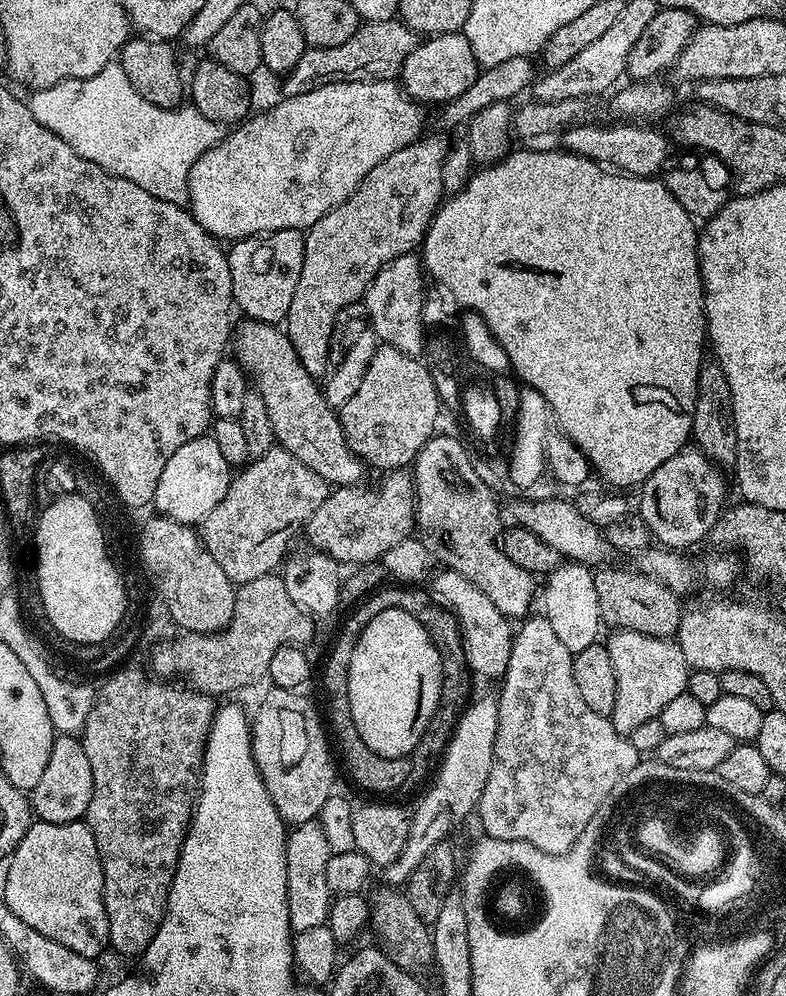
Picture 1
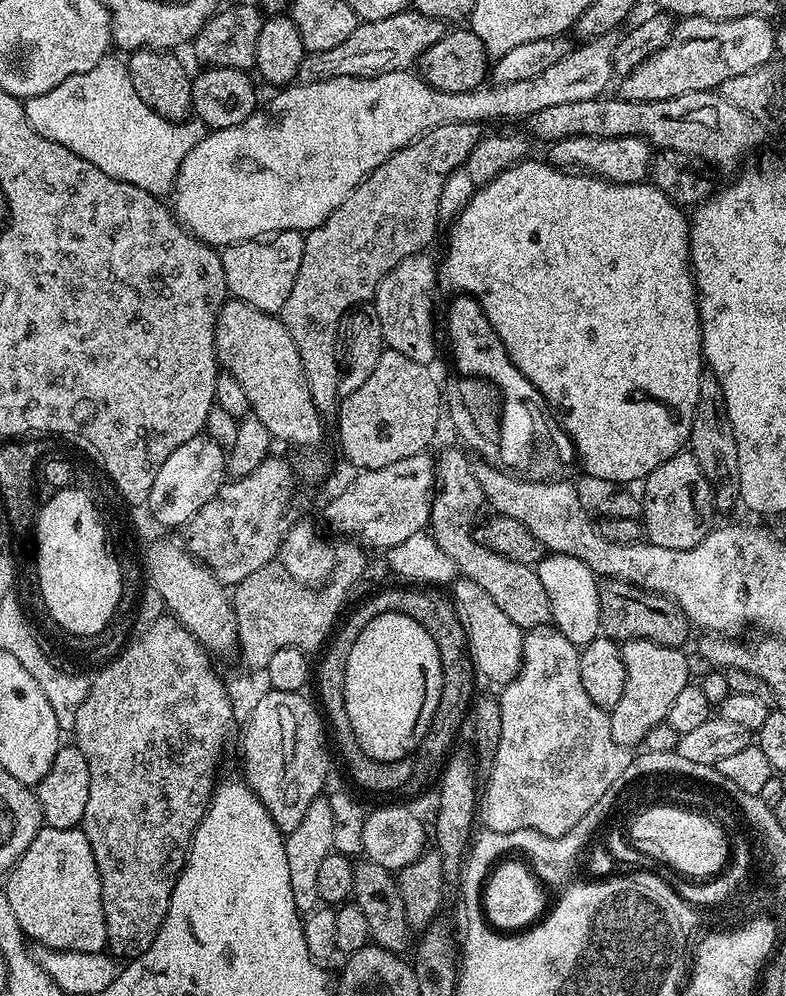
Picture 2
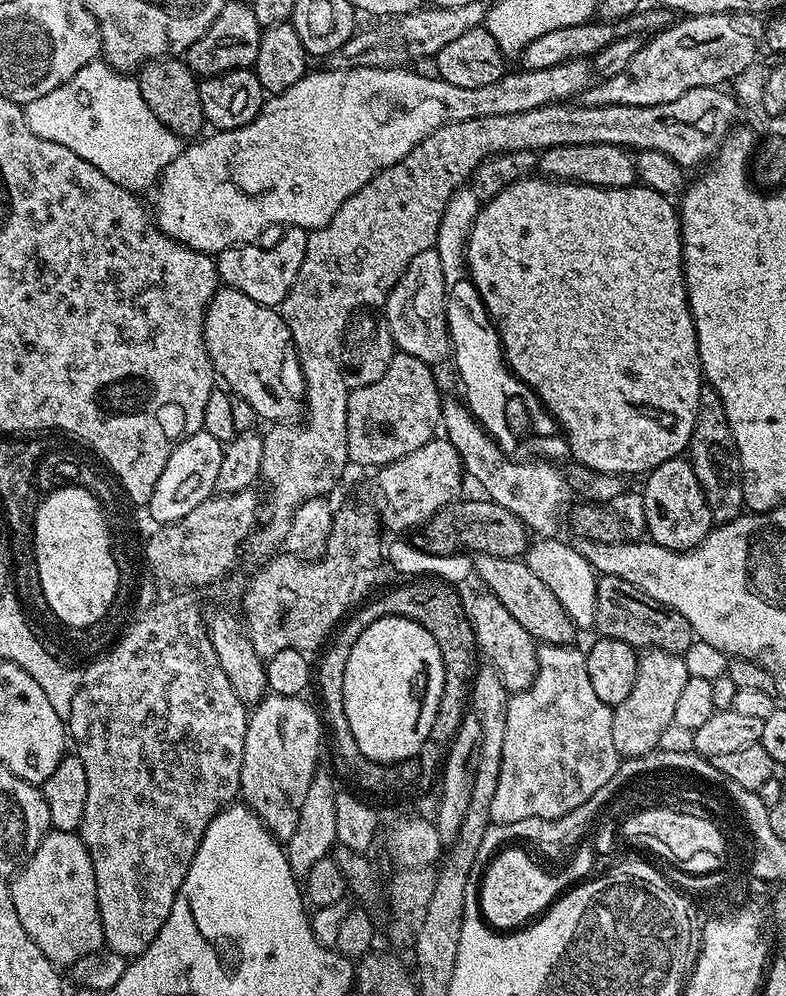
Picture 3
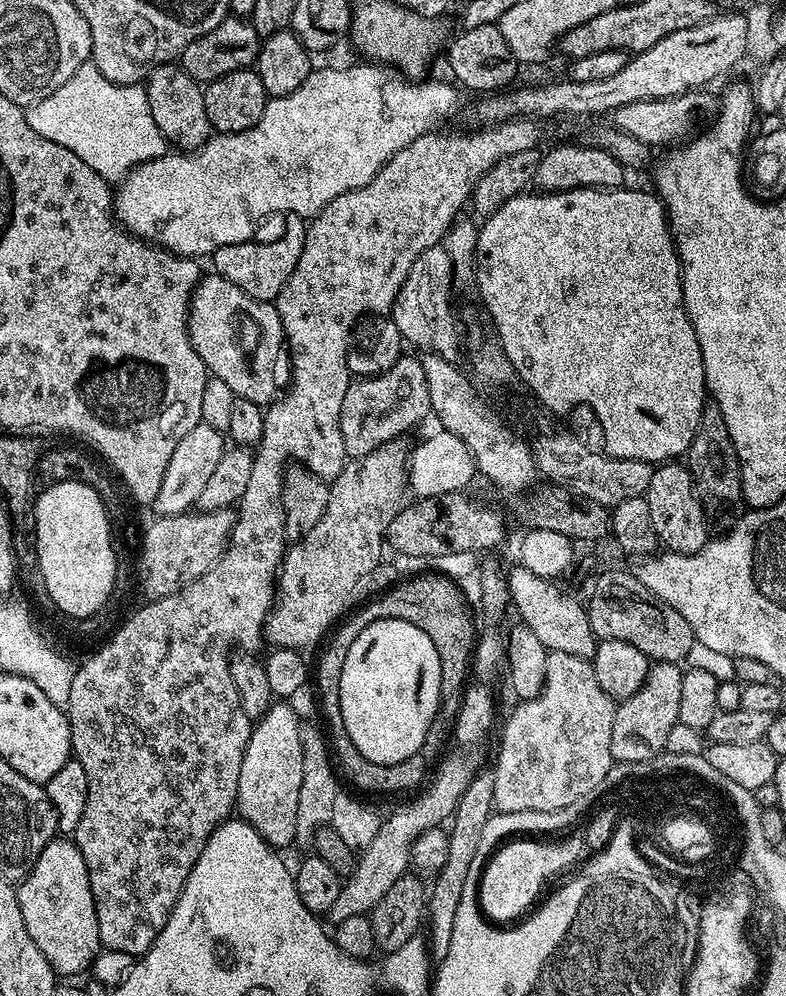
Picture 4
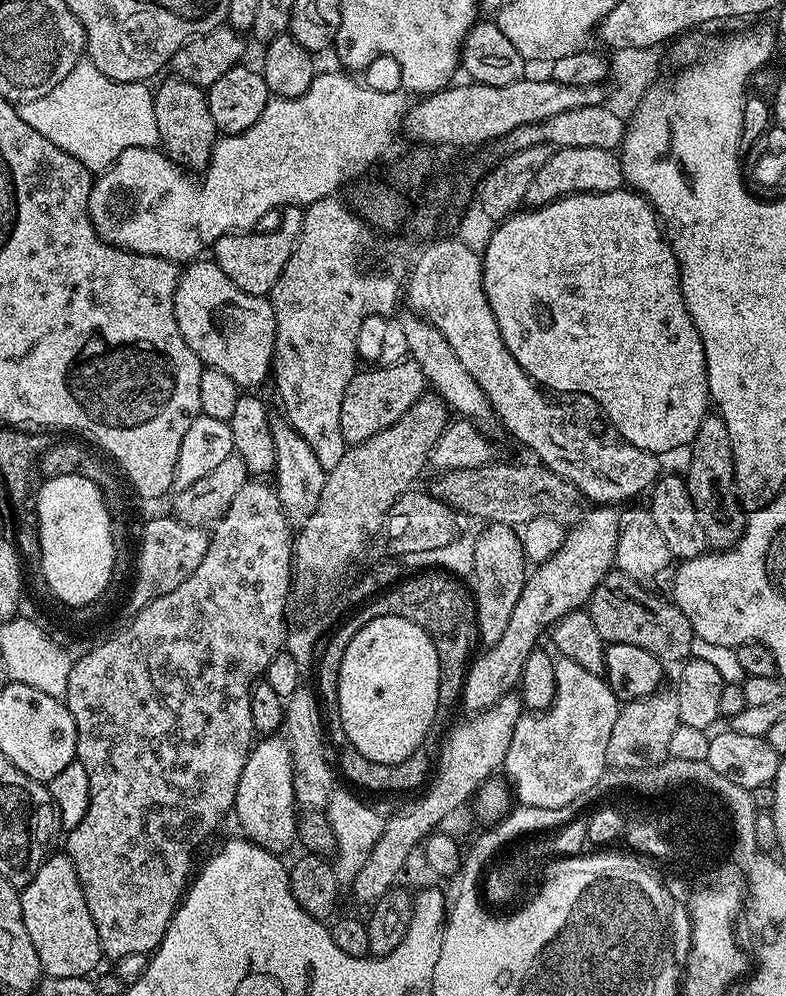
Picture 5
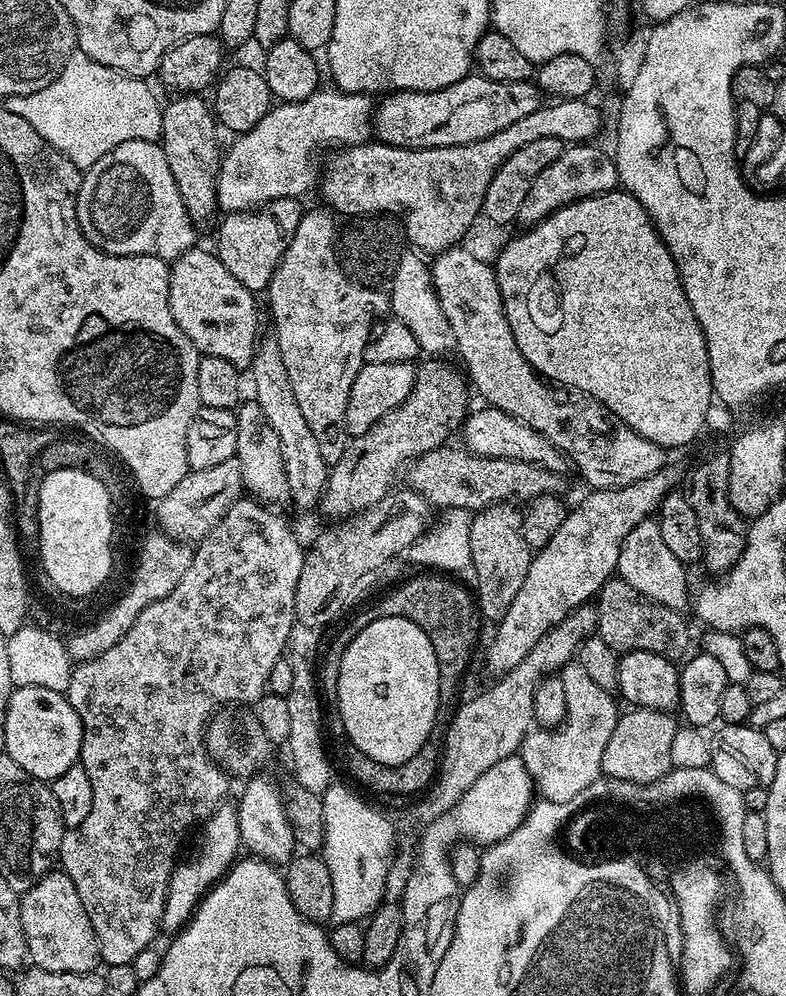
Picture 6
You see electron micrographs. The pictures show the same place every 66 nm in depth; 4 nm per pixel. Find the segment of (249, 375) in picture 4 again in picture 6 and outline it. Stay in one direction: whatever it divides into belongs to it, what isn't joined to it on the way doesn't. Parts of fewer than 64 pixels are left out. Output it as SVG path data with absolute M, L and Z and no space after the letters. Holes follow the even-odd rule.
M193 246L186 250L177 260L170 264L170 282L168 283L168 301L170 310L174 314L174 322L194 342L194 346L200 352L201 356L213 356L214 358L226 358L236 368L247 369L252 363L252 355L256 353L256 346L261 339L260 332L260 308L256 305L257 297L222 266L219 256L215 251L208 252L201 246Z

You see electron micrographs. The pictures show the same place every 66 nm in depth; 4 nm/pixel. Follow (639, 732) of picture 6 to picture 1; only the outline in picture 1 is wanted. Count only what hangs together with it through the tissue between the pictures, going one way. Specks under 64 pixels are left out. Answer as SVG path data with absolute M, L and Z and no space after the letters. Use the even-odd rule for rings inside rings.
M619 630L611 635L606 643L618 678L618 694L614 694L614 710L610 719L618 734L631 737L632 731L642 726L642 722L659 718L662 709L686 691L690 669L675 639Z

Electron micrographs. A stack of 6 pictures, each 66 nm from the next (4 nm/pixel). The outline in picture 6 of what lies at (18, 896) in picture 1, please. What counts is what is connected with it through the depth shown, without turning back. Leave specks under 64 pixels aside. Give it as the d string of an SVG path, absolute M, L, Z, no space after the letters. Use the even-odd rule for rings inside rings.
M53 870L43 876L31 890L20 896L22 930L28 947L27 959L35 967L51 972L95 973L101 963L94 926L90 926L90 914L74 890L74 882L63 870Z

